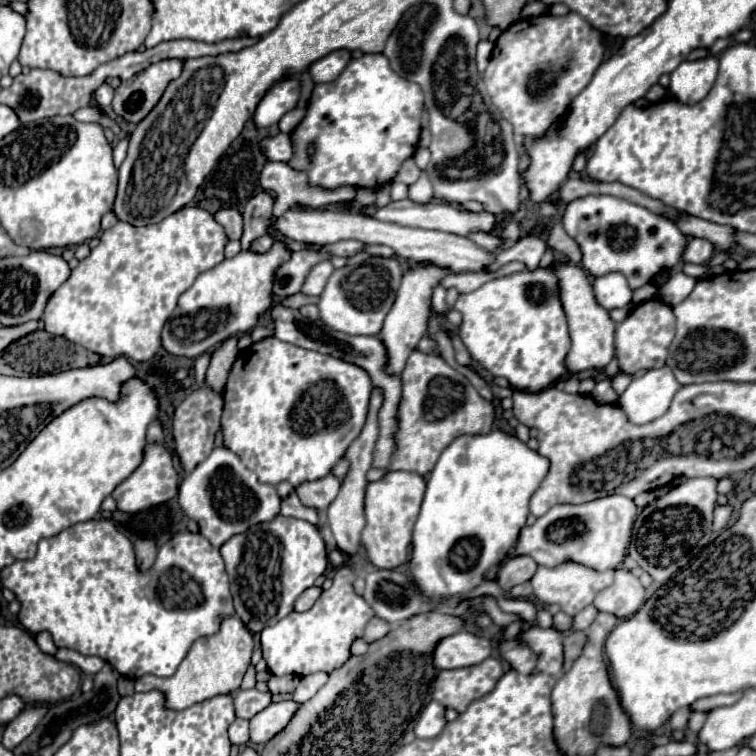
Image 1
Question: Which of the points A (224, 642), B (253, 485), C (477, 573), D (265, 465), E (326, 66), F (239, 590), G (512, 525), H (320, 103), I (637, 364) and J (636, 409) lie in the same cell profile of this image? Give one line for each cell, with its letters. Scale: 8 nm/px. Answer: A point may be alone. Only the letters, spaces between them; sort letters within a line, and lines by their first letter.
A
B
C G
D
E
F
H
I
J

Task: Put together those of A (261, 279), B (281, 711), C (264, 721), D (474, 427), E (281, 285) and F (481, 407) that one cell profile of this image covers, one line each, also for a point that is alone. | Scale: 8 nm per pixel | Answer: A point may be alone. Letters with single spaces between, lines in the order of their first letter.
A
B C
D F
E

